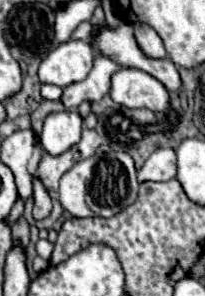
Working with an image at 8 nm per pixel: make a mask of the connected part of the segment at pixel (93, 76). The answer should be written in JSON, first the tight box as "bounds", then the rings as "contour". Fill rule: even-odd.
{"bounds":[61,54,121,110],"contour":[[[97,54],[89,76],[81,82],[63,88],[61,102],[69,110],[75,110],[85,100],[89,102],[101,100],[111,90],[111,74],[115,74],[115,70],[121,70],[121,66],[113,58],[107,58],[105,54]]]}

